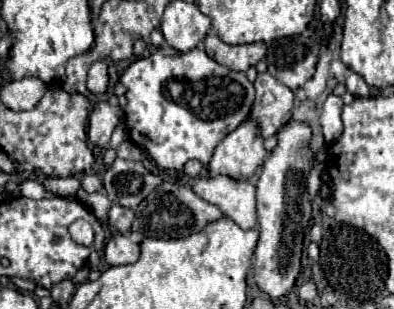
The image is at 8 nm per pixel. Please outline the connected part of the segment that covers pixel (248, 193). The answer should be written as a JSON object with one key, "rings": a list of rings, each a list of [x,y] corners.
{"rings":[[[203,175],[191,183],[191,189],[205,201],[217,205],[223,215],[231,217],[239,227],[257,227],[255,185],[247,179],[231,179],[227,175]]]}

